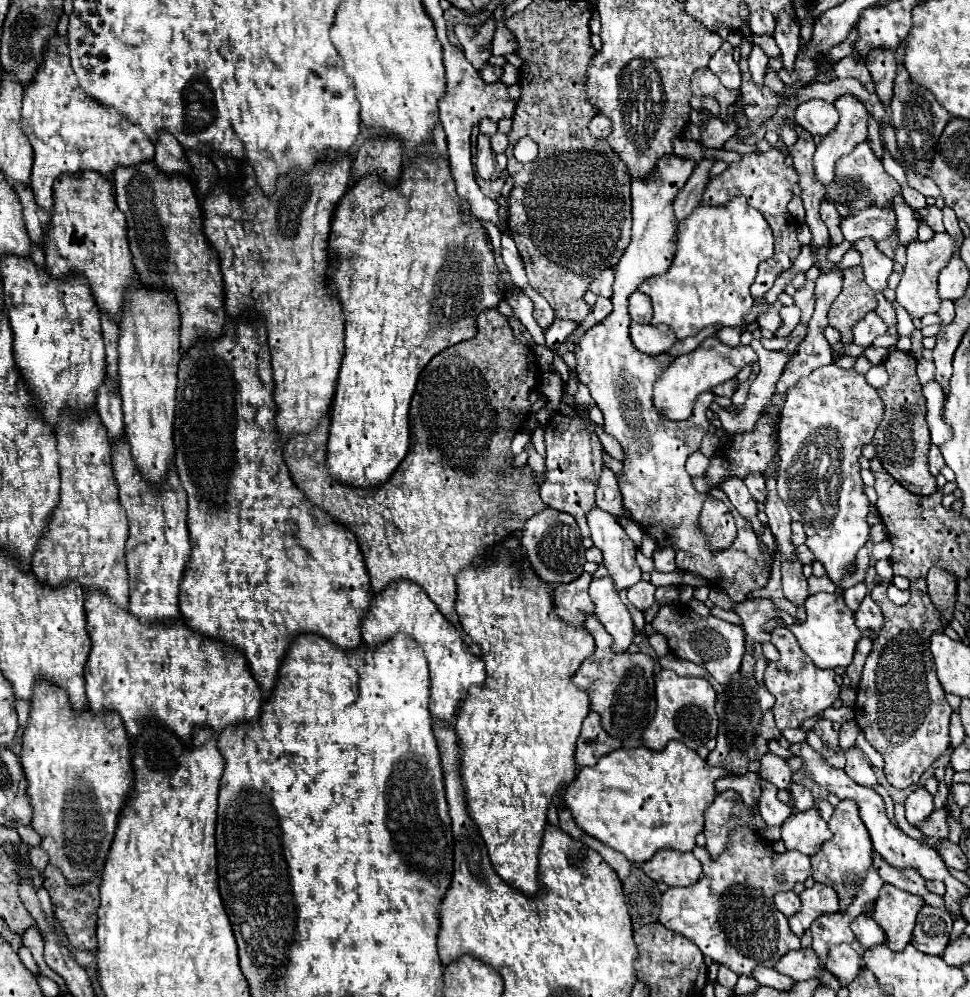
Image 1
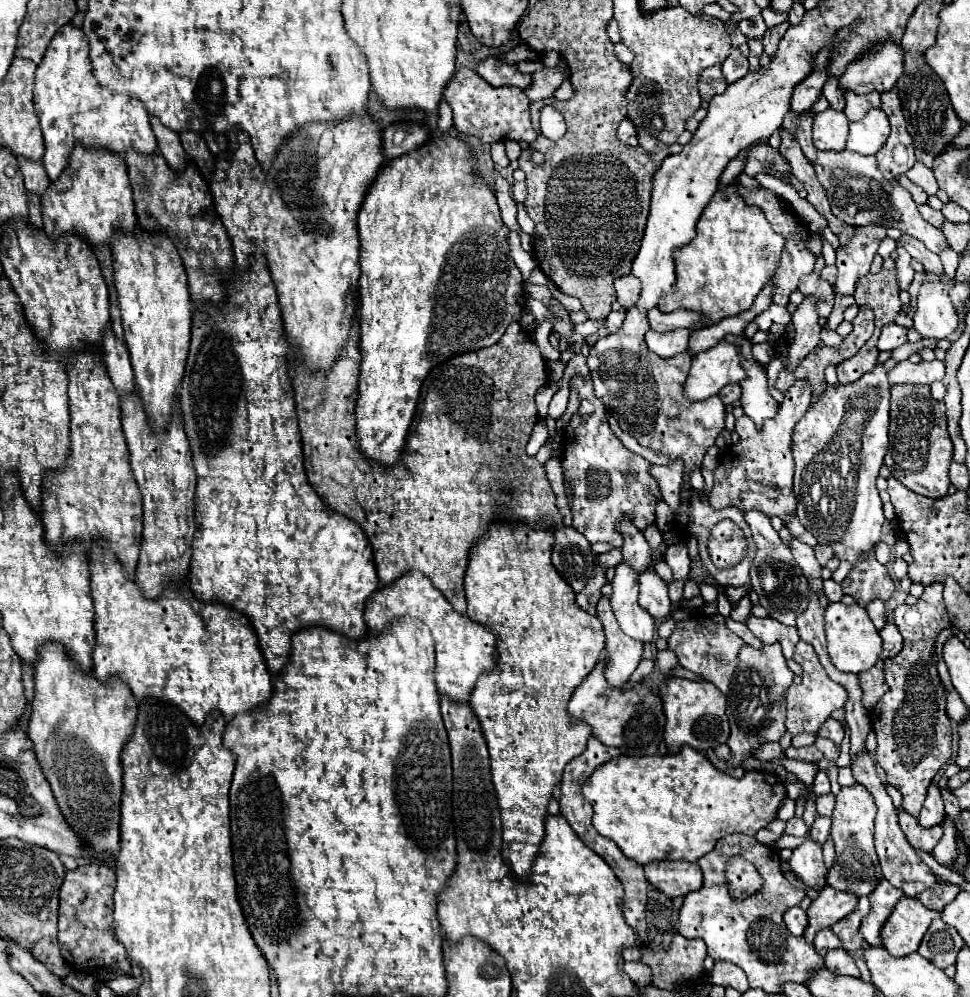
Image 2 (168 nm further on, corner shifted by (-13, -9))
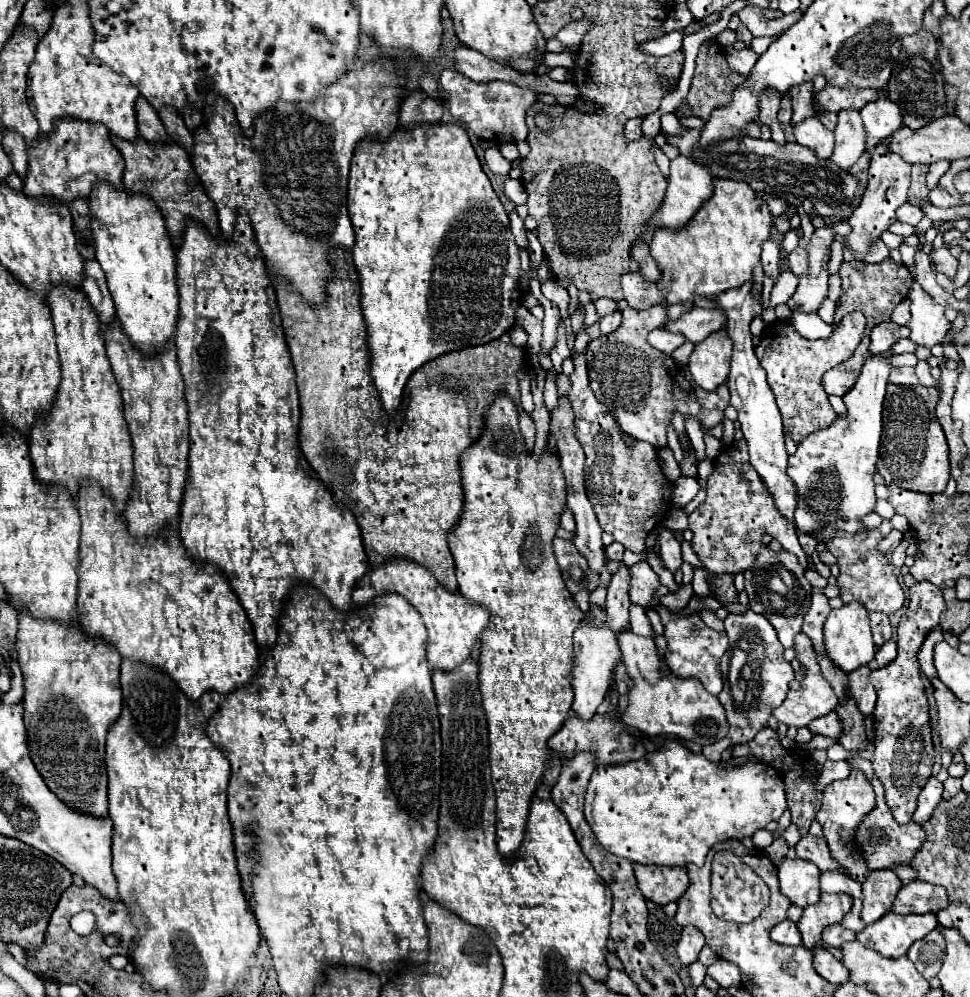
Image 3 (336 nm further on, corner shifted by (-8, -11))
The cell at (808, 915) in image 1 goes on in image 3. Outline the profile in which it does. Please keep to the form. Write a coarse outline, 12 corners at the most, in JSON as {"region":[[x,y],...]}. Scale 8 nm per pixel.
{"region":[[822,893],[804,909],[798,929],[802,945],[814,949],[822,929],[840,923],[852,897]]}

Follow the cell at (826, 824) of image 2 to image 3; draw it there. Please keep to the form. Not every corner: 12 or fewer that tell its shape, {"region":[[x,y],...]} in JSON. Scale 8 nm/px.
{"region":[[802,837],[796,845],[800,859],[820,871],[842,871],[830,857],[826,839]]}

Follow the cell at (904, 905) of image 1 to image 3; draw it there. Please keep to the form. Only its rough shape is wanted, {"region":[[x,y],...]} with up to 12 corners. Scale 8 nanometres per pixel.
{"region":[[886,913],[856,933],[882,957],[902,957],[938,927],[936,915]]}

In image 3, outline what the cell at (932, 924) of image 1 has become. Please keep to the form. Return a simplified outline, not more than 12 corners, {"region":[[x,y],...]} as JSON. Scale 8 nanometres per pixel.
{"region":[[936,927],[918,939],[908,959],[922,977],[938,975],[946,941]]}

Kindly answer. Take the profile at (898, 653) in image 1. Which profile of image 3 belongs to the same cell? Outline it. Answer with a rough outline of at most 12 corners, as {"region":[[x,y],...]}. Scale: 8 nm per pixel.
{"region":[[916,583],[898,657],[870,673],[874,775],[910,823],[936,751],[918,651],[944,611]]}

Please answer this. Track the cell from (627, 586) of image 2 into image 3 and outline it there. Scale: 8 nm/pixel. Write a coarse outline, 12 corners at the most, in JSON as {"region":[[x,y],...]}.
{"region":[[618,635],[626,725],[698,745],[726,737],[720,701],[662,669],[652,637]]}

